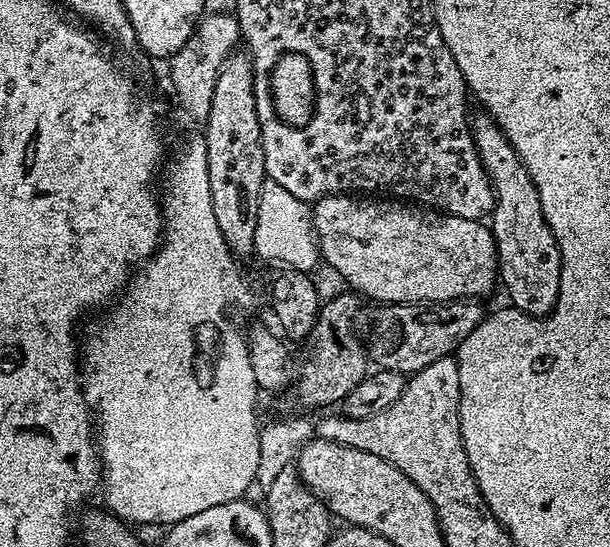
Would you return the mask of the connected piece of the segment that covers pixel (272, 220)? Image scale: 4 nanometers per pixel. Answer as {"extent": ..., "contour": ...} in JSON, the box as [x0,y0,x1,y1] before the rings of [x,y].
{"extent":[254,179,321,274],"contour":[[[268,179],[263,181],[263,197],[259,200],[254,255],[279,264],[275,266],[296,268],[308,274],[314,273],[315,263],[318,265],[321,260],[308,201],[293,198],[285,186],[277,186],[277,182]]]}

